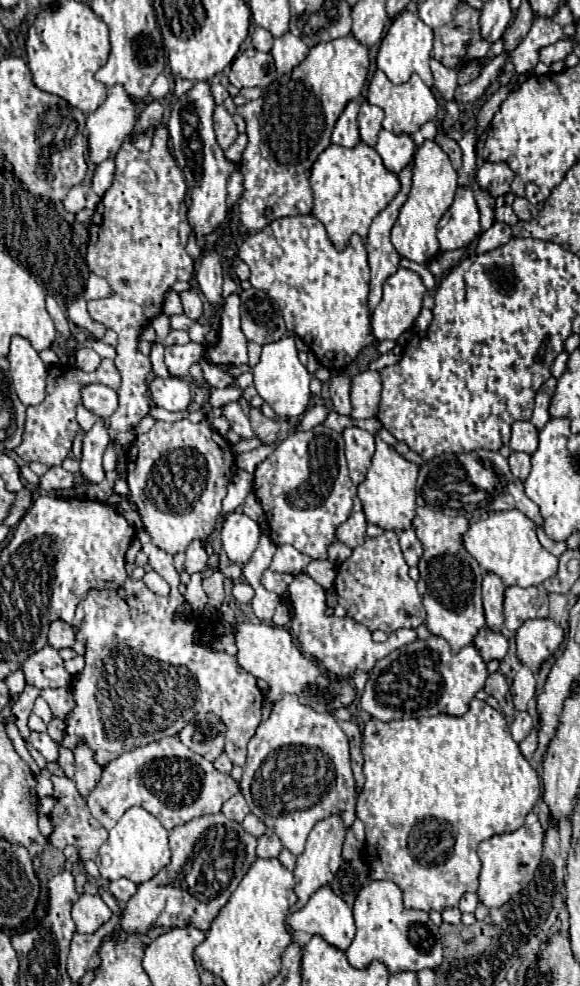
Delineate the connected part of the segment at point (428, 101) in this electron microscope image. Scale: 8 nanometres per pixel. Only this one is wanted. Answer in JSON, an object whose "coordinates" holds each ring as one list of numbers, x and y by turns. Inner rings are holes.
{"coordinates":[[377,70,369,82,367,90,367,102,381,106,385,112,383,118,383,128,389,132,405,132,405,134,415,134,425,122,433,120,437,114,437,100,431,92,429,86,423,84,423,80,413,74,405,84,393,84,381,70]]}

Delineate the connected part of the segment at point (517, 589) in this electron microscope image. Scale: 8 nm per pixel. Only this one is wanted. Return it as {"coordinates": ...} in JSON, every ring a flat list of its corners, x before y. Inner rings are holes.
{"coordinates":[[509,586,505,590,505,626,515,632,525,620,547,616,547,592,543,586]]}

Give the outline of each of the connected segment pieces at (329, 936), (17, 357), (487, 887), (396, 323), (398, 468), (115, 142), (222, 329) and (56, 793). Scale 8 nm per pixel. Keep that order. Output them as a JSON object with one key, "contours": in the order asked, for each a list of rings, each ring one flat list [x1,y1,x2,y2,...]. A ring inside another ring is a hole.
{"contours":[[[329,884,317,888,307,904,287,916,287,924,297,932,311,936,319,934,329,944,347,950,355,936,353,912,343,898,339,898]],[[13,336,7,358,11,362,13,386,19,400,25,406,41,404,41,400,45,398,47,366,39,358,39,352,23,336]],[[529,812,525,818,525,824,515,830,515,832,507,832,507,834,497,834,489,840,483,840,477,848,479,858,481,858,481,874,479,874,479,900,487,906,487,908,499,908,501,904,507,904,511,896,515,896,521,888,525,888,525,884,529,884,529,880,533,878,533,872,539,866,541,860,541,850,543,850,543,826,537,818,537,814]],[[399,268,391,278,387,278,387,282,383,284,383,298,377,304,377,308,373,310,373,336,377,340,397,340,407,328,413,326,413,320,417,318,417,314,423,308,423,296,425,296,425,286,423,280,417,272,407,270,407,268]],[[375,436,377,450,373,454,373,462,365,474,365,480,357,486,357,496,363,504,363,512,369,524,377,524,385,530,407,530,415,516,415,482,419,466,405,460,399,452,395,452,389,444,385,444,379,436]],[[121,84,109,88,107,100,87,116,89,160,99,164,115,156,125,136,133,130,137,120,137,104]],[[237,294,227,298,219,326,219,338,215,344,205,344,205,360,215,366,247,364,247,338,241,332,239,304,241,302]],[[51,776,53,782,53,798,55,798,55,806,51,810,51,822,53,822,53,834,49,836,49,844,63,850,65,846,75,846,79,850,79,858,81,862,87,860,95,860,97,858,97,850,101,848,101,844,107,840,107,830,91,816,85,798,77,792,73,780,69,778,59,778,59,776]]]}

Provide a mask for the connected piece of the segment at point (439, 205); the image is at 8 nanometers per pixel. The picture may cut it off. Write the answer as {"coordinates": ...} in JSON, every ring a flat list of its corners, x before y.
{"coordinates":[[425,140,417,148,411,170,411,192,399,210,399,218,391,230,391,242,403,258,413,260,417,264,429,264,429,260,439,252,437,224,453,202,457,188,457,172,451,166,449,156,439,148,435,140]]}

